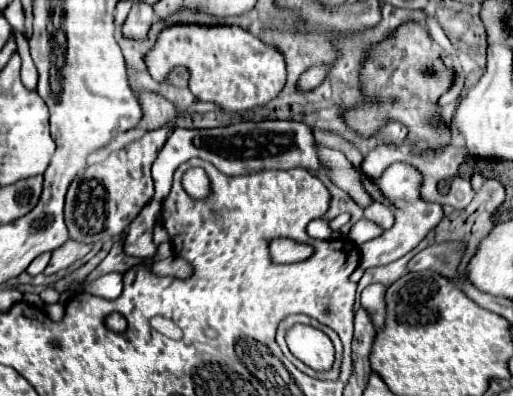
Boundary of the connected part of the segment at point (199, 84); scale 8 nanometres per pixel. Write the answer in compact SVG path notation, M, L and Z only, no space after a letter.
M224 24L224 26L178 26L164 30L158 36L156 48L146 56L146 64L150 70L150 76L156 82L164 82L166 74L170 68L188 68L190 70L190 92L202 100L202 102L212 102L218 104L220 110L226 112L244 112L256 106L264 106L270 100L274 100L280 90L286 84L286 68L282 54L270 48L268 44L260 42L256 36L244 32L240 26L234 24Z

